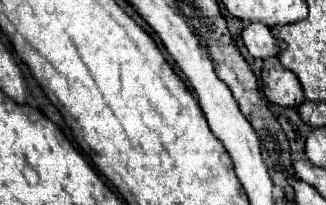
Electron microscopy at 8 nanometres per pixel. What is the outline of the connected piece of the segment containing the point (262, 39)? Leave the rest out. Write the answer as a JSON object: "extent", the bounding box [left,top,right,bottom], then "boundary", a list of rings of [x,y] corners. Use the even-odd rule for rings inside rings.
{"extent":[243,22,281,60],"boundary":[[[253,22],[243,30],[243,42],[253,58],[265,60],[271,56],[277,56],[281,52],[277,38],[271,34],[271,30],[265,24]]]}

